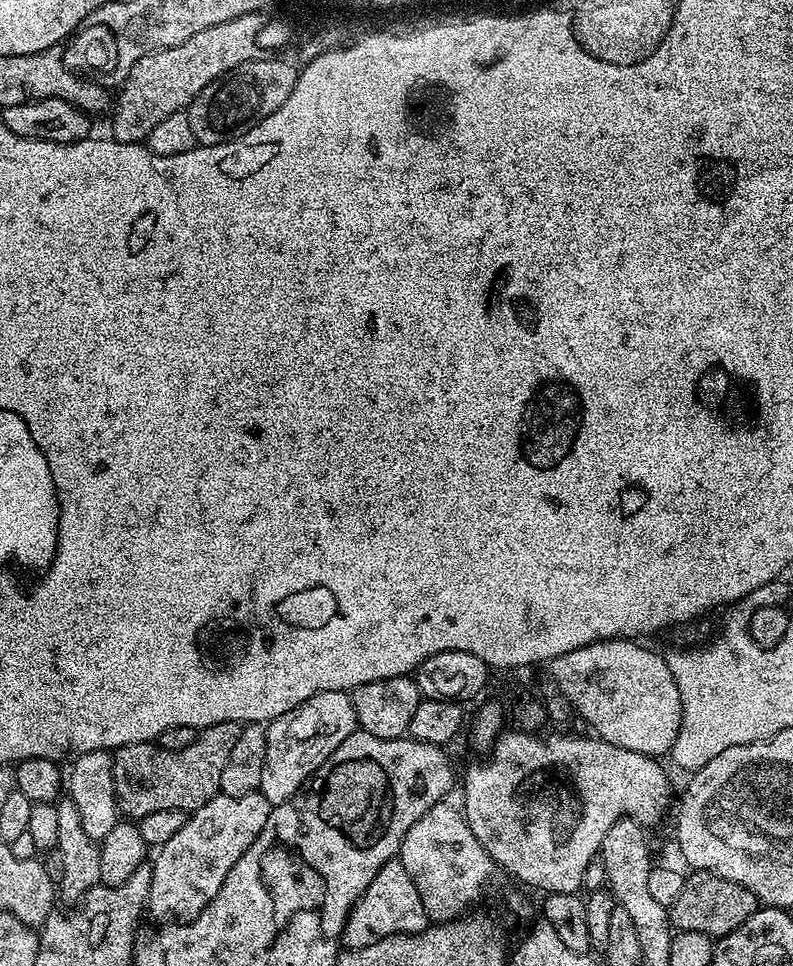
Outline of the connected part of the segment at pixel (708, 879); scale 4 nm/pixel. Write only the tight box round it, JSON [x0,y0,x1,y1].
[668,870,757,938]

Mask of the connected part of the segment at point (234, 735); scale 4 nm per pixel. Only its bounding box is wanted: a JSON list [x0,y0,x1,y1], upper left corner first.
[112,721,242,821]

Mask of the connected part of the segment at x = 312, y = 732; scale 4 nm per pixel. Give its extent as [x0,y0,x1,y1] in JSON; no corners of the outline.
[258,692,357,806]

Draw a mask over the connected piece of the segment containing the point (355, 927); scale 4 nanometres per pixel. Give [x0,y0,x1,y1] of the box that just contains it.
[342,858,429,950]

